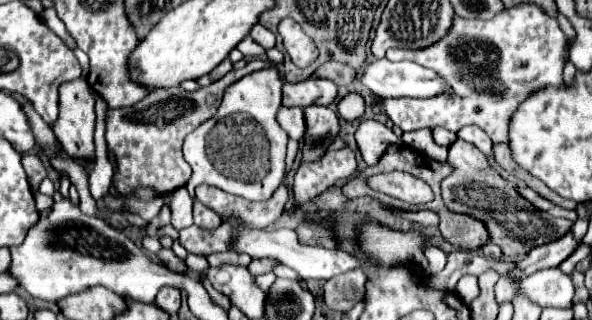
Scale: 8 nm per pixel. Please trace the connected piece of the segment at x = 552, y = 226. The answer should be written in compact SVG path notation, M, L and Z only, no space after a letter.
M456 139L456 143L452 143L448 147L448 163L454 167L454 171L442 183L442 197L444 197L446 207L454 213L464 213L464 215L470 215L470 217L482 221L490 235L490 241L502 249L504 257L514 257L514 255L524 253L524 243L512 239L512 235L526 237L526 245L528 245L526 249L530 249L534 245L542 245L546 241L558 239L560 235L570 231L572 221L552 217L552 215L540 211L538 207L534 207L530 201L526 201L518 193L518 189L516 189L518 185L504 179L488 163L486 155L478 147L466 143L462 139Z

